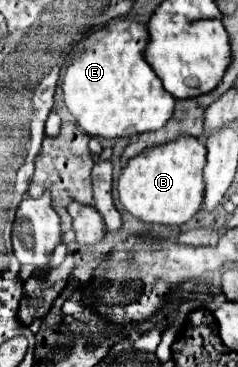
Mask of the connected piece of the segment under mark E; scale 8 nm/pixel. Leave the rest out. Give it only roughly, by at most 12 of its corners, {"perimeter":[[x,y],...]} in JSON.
{"perimeter":[[111,20],[63,78],[97,138],[159,130],[175,98],[145,60],[149,28]]}

